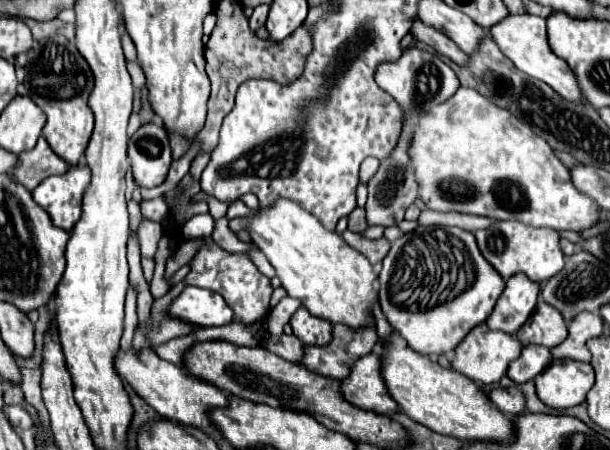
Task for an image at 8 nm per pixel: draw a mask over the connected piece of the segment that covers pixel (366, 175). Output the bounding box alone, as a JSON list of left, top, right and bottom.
[360,157,378,185]

